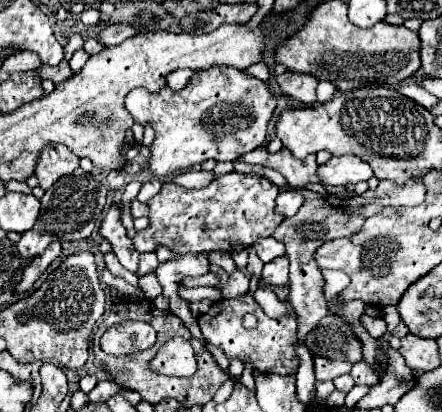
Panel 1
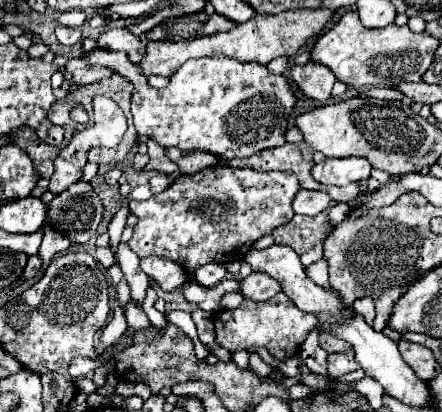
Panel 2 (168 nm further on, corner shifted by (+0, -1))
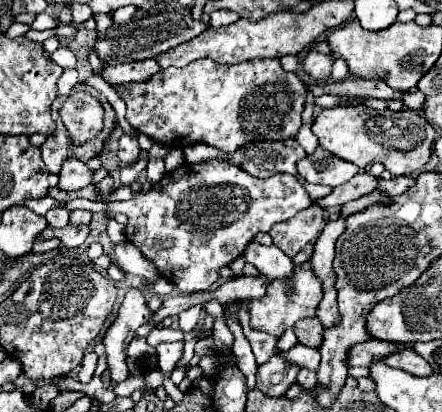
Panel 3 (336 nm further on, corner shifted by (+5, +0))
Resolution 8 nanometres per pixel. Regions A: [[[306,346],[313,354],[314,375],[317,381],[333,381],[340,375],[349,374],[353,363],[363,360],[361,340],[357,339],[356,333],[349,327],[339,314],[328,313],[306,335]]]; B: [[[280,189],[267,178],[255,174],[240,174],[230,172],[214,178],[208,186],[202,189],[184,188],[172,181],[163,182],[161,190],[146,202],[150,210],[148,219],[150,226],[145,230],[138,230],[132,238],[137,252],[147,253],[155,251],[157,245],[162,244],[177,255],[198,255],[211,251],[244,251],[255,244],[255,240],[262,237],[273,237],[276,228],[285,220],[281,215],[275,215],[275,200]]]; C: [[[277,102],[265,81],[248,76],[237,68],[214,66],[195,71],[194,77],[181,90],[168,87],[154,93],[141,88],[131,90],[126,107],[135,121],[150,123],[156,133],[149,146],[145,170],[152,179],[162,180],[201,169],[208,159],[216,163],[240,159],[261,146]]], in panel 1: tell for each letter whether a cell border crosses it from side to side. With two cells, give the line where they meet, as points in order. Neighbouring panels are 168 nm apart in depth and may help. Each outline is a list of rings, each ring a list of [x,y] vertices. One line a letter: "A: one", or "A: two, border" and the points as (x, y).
A: two, border (313, 356), (322, 355), (330, 359), (347, 360), (352, 363)
B: one
C: one

